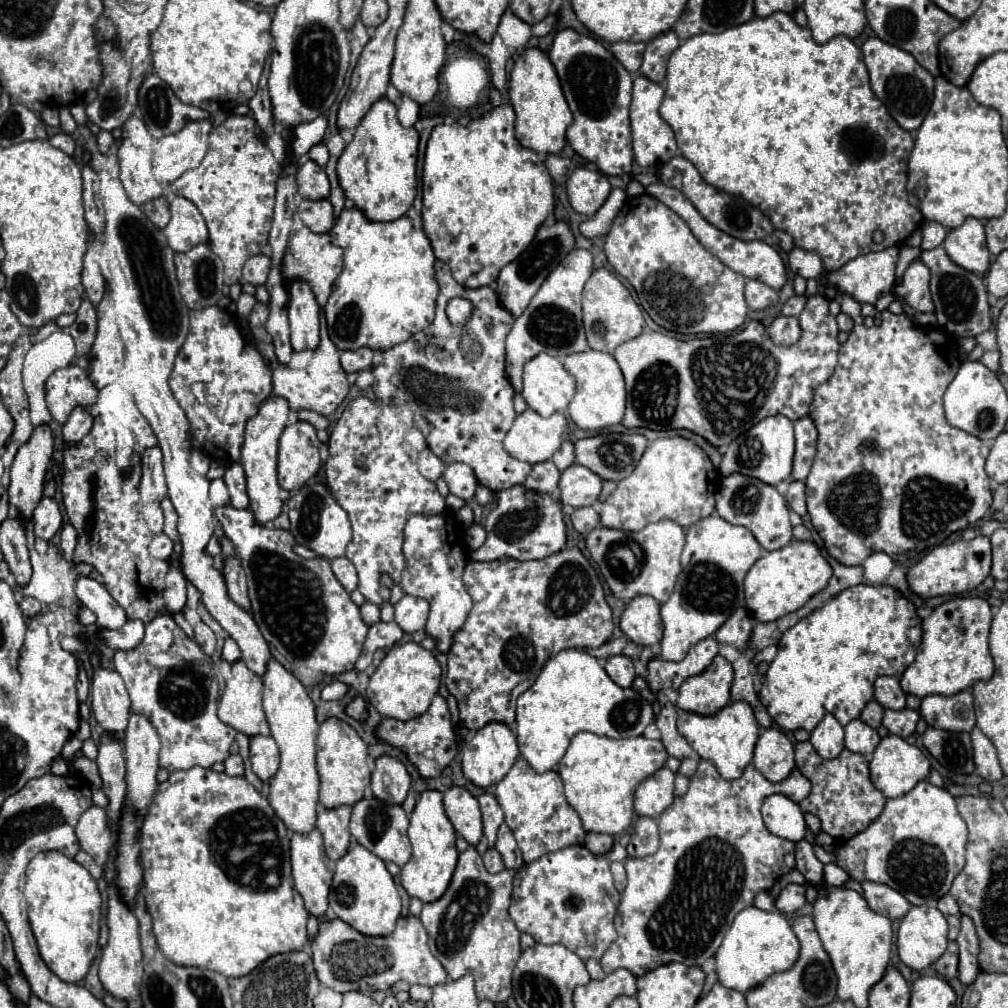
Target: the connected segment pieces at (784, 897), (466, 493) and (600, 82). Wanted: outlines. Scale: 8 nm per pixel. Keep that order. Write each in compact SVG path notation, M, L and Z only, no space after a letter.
M788 884L786 888L782 888L782 892L774 904L784 914L796 914L806 904L806 886Z
M462 462L448 464L446 470L444 470L444 480L448 482L450 492L452 492L454 496L466 500L466 502L472 500L474 490L476 490L476 486L478 486L472 468L470 468L468 464L462 464Z
M572 28L558 30L548 50L548 58L556 68L566 102L574 114L574 122L566 132L568 144L582 158L594 162L606 176L630 172L634 162L628 108L632 100L630 72L592 36L578 34Z

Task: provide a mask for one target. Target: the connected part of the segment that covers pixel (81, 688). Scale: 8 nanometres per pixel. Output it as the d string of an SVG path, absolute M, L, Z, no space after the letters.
M80 664L80 674L78 674L78 682L76 682L76 686L78 686L78 700L80 700L80 702L86 702L90 684L88 684L88 676L86 676L84 668L82 668L82 664Z

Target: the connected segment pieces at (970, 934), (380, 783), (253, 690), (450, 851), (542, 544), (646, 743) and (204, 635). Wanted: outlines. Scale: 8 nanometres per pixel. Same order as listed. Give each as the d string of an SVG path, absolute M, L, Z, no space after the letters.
M962 914L962 930L960 930L956 942L960 946L958 978L964 986L968 986L980 974L980 968L978 968L978 952L980 950L978 950L978 936L976 936L974 922L966 914Z
M394 756L376 758L376 768L372 772L372 794L390 804L402 804L410 790L410 774L406 766Z
M242 660L232 664L232 676L220 698L218 716L238 732L248 736L268 736L268 722L262 710L262 678L246 668Z
M426 790L420 794L414 812L410 814L408 838L412 842L412 858L410 862L406 862L406 866L402 866L402 886L410 896L420 898L422 902L434 902L446 892L458 862L456 832L448 816L444 814L442 794L438 790Z
M524 484L496 492L496 508L486 516L486 532L488 532L488 538L486 538L484 546L480 546L478 550L472 552L472 556L470 556L472 560L484 562L484 560L498 560L502 556L514 558L514 560L538 560L538 558L546 558L546 556L562 550L562 546L566 546L566 524L564 524L560 500L552 498L550 494L538 494L530 488L526 488Z
M578 732L560 760L558 772L564 780L566 800L580 814L584 830L612 836L628 830L634 818L634 790L644 778L660 770L666 758L668 754L660 740L644 736L616 740L592 732Z
M198 622L196 626L194 626L194 640L198 642L198 646L202 648L202 652L204 654L212 654L214 652L214 648L216 648L216 636L214 636L214 632L204 624L204 622Z

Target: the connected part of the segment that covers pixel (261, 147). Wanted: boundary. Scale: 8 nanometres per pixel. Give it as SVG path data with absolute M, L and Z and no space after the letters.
M228 116L208 134L208 152L200 166L184 172L170 186L176 196L194 202L204 216L210 232L208 246L224 262L228 286L240 282L246 258L250 258L250 254L260 254L268 244L276 180L282 172L270 148L256 138L254 126L256 120L250 116Z

